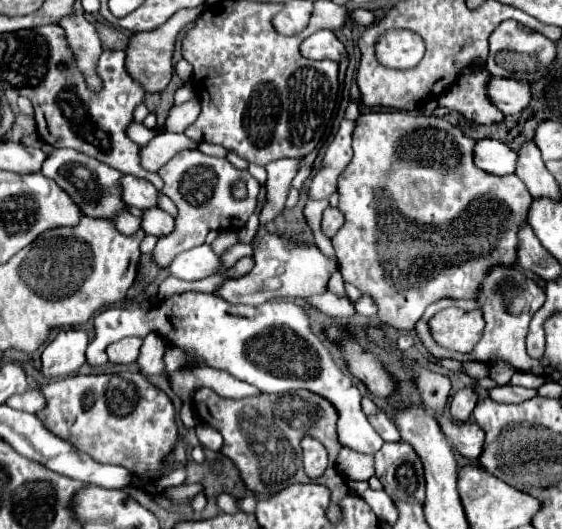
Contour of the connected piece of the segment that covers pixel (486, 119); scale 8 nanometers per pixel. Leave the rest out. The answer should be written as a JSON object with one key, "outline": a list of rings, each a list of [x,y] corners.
{"outline":[[[467,69],[463,73],[463,77],[459,77],[459,81],[455,81],[455,85],[443,93],[443,97],[439,97],[439,105],[459,111],[461,115],[465,115],[467,119],[481,123],[481,125],[489,125],[495,121],[503,119],[503,113],[499,109],[495,109],[495,105],[491,105],[487,101],[487,81],[489,81],[489,73],[487,69]]]}

